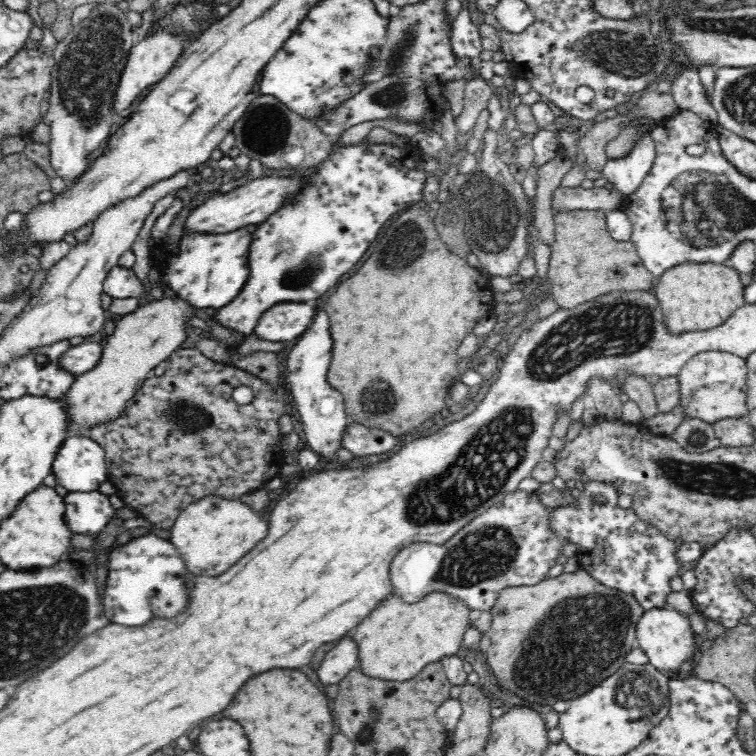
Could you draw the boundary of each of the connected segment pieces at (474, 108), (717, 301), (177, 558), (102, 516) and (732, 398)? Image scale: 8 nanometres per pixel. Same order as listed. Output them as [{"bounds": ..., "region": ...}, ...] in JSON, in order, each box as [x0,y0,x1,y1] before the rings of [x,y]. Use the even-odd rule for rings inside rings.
[{"bounds":[455,77,494,134],"region":[[[482,77],[478,80],[470,80],[464,90],[463,110],[455,118],[456,132],[466,134],[466,132],[472,130],[480,112],[488,106],[492,106],[491,104],[494,102],[493,95],[494,91],[490,82]]]},{"bounds":[652,263,745,336],"region":[[[682,263],[655,278],[652,292],[662,307],[668,332],[680,336],[685,332],[716,328],[726,322],[745,305],[744,288],[740,273],[728,263]]]},{"bounds":[102,533,190,627],"region":[[[153,533],[130,538],[127,544],[114,546],[107,561],[107,579],[102,604],[110,623],[124,627],[142,626],[152,618],[173,618],[188,604],[190,584],[180,553],[168,539]]]},{"bounds":[63,491,115,536],"region":[[[99,491],[68,492],[63,499],[66,522],[76,534],[97,536],[115,516],[109,496]]]},{"bounds":[677,351,747,426],"region":[[[710,351],[693,356],[677,375],[684,419],[698,418],[713,426],[718,420],[747,418],[747,374],[745,359],[735,354]]]}]

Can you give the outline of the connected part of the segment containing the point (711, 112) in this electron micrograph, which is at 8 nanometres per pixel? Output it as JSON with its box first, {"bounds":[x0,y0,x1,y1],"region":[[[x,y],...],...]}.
{"bounds":[669,66,718,127],"region":[[[682,66],[672,83],[669,92],[680,110],[692,111],[707,123],[715,127],[718,125],[718,113],[711,103],[711,97],[706,95],[706,89],[696,69]]]}

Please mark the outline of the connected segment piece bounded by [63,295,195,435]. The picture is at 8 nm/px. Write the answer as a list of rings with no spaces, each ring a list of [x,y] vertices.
[[[164,295],[160,300],[154,299],[140,305],[130,314],[121,315],[121,318],[115,322],[114,332],[111,336],[108,336],[106,345],[102,349],[102,356],[95,367],[90,372],[77,376],[70,388],[66,390],[63,400],[66,402],[66,410],[71,416],[69,431],[78,431],[88,435],[92,428],[96,428],[100,424],[110,424],[112,420],[122,416],[122,412],[125,412],[126,403],[134,396],[134,393],[142,386],[147,377],[152,375],[153,369],[160,362],[165,362],[187,339],[186,326],[189,324],[186,324],[186,320],[195,317],[191,313],[192,307],[194,306],[188,304],[188,301],[184,301],[178,295]]]

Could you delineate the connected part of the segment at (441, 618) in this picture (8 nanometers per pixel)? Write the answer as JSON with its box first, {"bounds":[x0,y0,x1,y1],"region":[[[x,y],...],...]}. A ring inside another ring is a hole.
{"bounds":[352,591,475,681],"region":[[[434,591],[415,603],[406,603],[398,595],[386,596],[356,627],[352,639],[358,645],[358,666],[368,677],[405,681],[414,678],[427,664],[437,663],[444,656],[456,654],[463,644],[463,634],[473,626],[475,613],[462,601],[449,594]]]}

